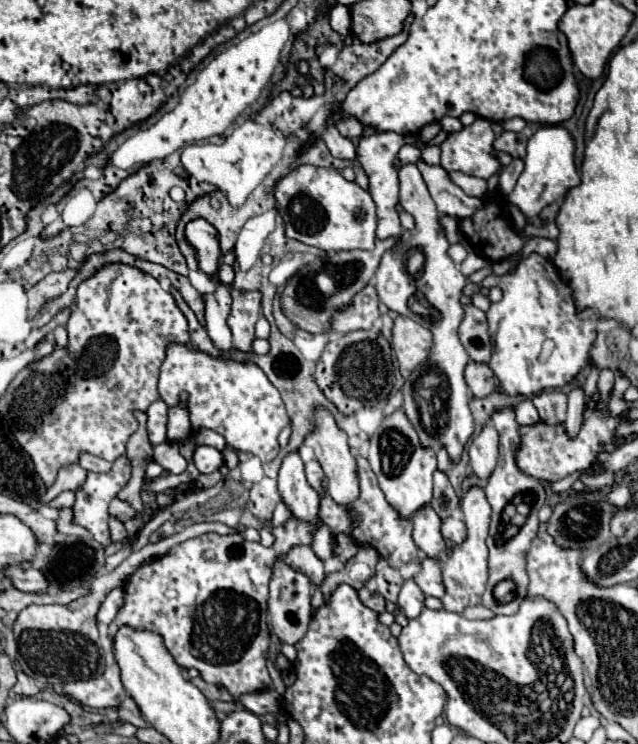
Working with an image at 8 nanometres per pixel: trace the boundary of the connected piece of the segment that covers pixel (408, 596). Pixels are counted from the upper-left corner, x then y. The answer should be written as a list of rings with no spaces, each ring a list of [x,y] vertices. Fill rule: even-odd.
[[[409,579],[401,587],[397,605],[407,615],[407,619],[415,619],[421,613],[421,609],[423,609],[423,599],[425,599],[423,591],[417,587],[417,583],[413,579]]]

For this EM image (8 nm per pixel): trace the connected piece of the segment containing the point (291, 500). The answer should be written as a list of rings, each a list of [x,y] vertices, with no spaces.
[[[291,451],[285,455],[283,465],[279,469],[279,491],[297,519],[317,523],[319,493],[307,483],[299,451]]]

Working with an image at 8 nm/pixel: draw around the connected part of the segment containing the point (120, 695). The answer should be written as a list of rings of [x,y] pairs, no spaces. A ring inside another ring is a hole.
[[[113,665],[105,671],[105,675],[89,681],[73,681],[63,685],[63,695],[79,701],[81,705],[87,705],[91,709],[109,709],[123,703],[127,697],[121,679],[119,679],[119,667]]]

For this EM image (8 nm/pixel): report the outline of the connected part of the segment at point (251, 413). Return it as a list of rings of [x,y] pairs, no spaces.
[[[169,343],[159,375],[159,395],[169,407],[181,405],[181,393],[187,393],[185,407],[193,429],[213,429],[221,433],[235,451],[247,451],[261,461],[271,461],[279,453],[277,435],[289,425],[279,391],[267,379],[263,369],[251,361],[211,357],[197,351],[191,343]]]

